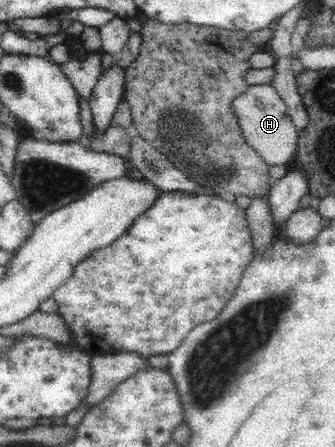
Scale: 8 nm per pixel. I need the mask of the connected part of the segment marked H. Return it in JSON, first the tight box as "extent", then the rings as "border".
{"extent":[230,83,299,165],"border":[[[268,83],[250,86],[246,92],[237,95],[230,104],[233,116],[237,119],[244,141],[267,163],[290,165],[299,144],[299,133],[287,112],[287,105],[278,92]]]}

